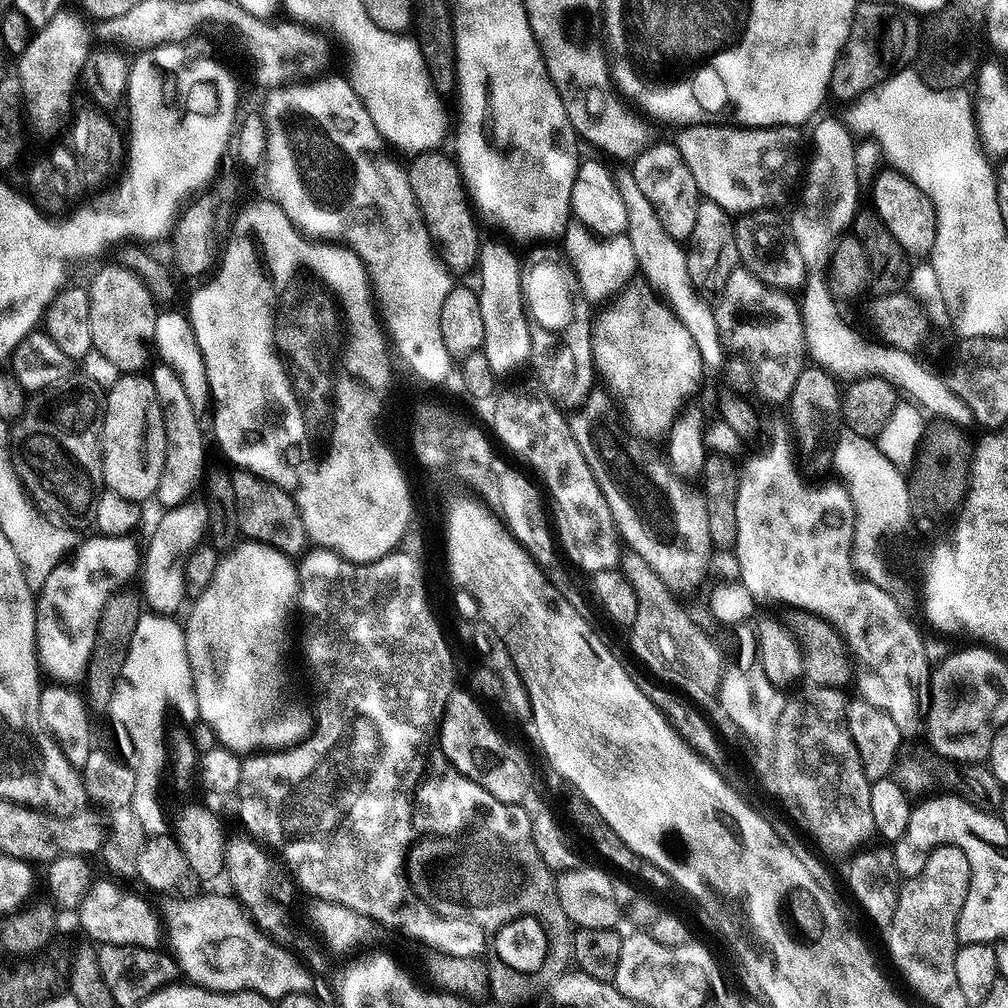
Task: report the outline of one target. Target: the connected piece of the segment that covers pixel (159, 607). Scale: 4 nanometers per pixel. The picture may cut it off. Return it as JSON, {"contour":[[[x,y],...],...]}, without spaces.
{"contour":[[[178,507],[169,508],[163,513],[164,517],[157,522],[156,529],[148,540],[148,548],[146,544],[146,551],[142,556],[142,577],[144,576],[142,600],[147,611],[158,616],[175,617],[176,611],[183,606],[188,596],[188,583],[184,577],[186,554],[197,547],[206,536],[205,525],[188,524],[188,516],[184,511],[183,507]]]}

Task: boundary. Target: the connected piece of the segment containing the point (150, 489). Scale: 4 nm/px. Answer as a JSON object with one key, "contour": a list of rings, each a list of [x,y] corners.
{"contour":[[[124,374],[121,375],[119,380],[114,382],[114,386],[107,389],[106,399],[103,401],[103,413],[104,420],[100,424],[100,464],[102,467],[108,464],[108,476],[104,479],[103,487],[107,491],[119,494],[124,492],[122,498],[128,499],[129,496],[143,496],[146,502],[151,501],[156,495],[158,490],[158,479],[156,476],[162,478],[162,466],[166,462],[166,430],[164,429],[164,419],[162,418],[162,410],[160,409],[160,403],[158,402],[156,395],[154,394],[154,388],[152,381],[147,375],[144,374]]]}

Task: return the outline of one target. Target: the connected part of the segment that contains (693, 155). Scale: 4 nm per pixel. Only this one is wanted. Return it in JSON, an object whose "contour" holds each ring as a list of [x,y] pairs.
{"contour":[[[717,122],[715,124],[694,124],[691,126],[684,126],[679,129],[679,132],[680,132],[680,137],[678,137],[678,138],[675,137],[674,143],[676,145],[677,150],[679,150],[680,153],[682,154],[682,158],[686,162],[686,166],[690,166],[690,174],[694,174],[694,182],[698,186],[698,190],[700,191],[701,197],[703,197],[703,199],[705,199],[705,200],[713,200],[713,202],[715,204],[717,204],[718,206],[722,206],[724,208],[725,212],[727,212],[729,214],[751,214],[751,213],[758,212],[761,210],[779,209],[779,207],[778,207],[779,204],[784,204],[787,202],[788,195],[791,194],[792,187],[794,187],[796,184],[796,179],[798,179],[799,176],[801,179],[802,168],[801,168],[801,172],[800,172],[800,136],[798,133],[796,133],[799,131],[797,131],[797,129],[795,127],[792,127],[792,126],[733,126],[731,123],[728,123],[728,122]]]}

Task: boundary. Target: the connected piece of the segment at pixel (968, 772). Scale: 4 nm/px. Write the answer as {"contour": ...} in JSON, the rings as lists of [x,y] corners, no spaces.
{"contour":[[[923,743],[901,747],[896,755],[896,767],[891,771],[891,779],[902,786],[902,790],[912,798],[927,798],[933,794],[955,794],[971,800],[984,812],[999,813],[1006,795],[1006,788],[987,763],[956,763],[948,756],[940,756]]]}

